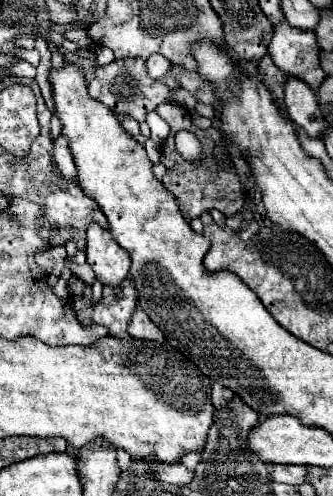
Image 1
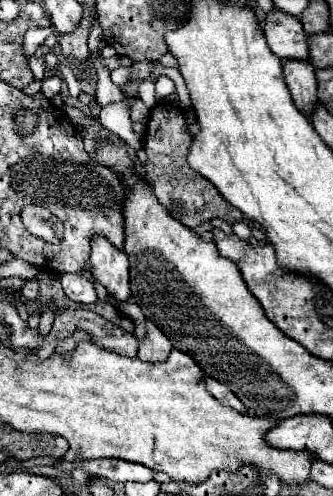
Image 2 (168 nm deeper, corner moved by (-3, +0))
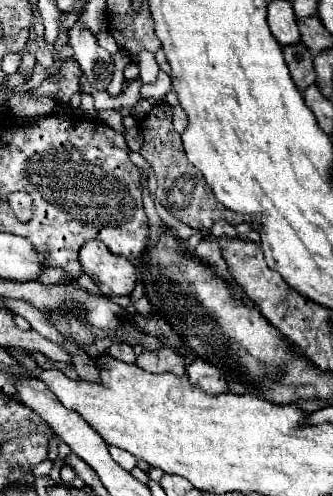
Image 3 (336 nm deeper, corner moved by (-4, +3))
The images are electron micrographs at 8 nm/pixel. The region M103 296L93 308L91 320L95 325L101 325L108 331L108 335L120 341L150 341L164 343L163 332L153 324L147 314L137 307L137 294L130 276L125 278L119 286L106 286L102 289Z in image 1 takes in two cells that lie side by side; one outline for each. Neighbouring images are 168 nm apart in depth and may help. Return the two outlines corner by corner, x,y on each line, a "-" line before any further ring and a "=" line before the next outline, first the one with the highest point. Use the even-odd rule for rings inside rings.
130,276
119,286
103,287
102,293
101,300
93,308
91,320
95,325
103,326
110,337
132,341
128,327
137,307
137,294
=
136,307
128,327
129,335
132,339
139,341
150,341
150,342
160,342
164,343
166,339
164,338
163,332
153,324
147,314
140,308

